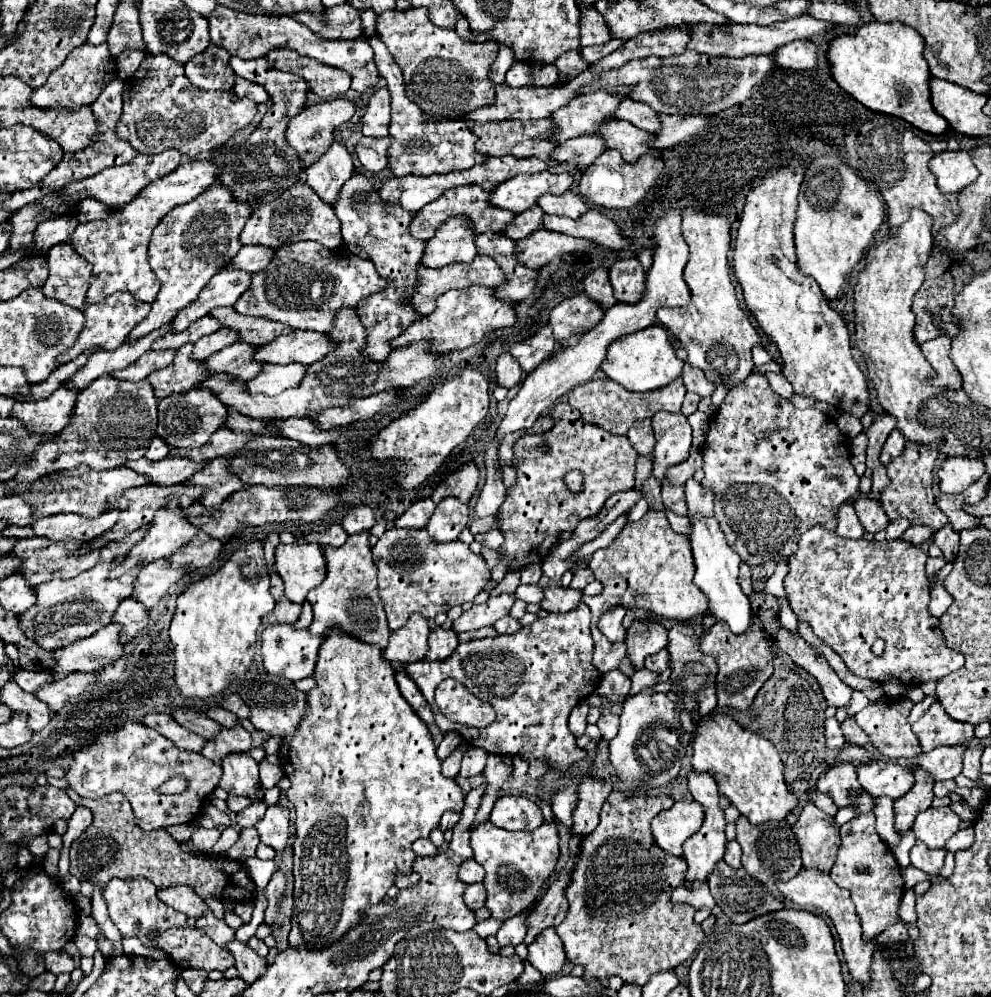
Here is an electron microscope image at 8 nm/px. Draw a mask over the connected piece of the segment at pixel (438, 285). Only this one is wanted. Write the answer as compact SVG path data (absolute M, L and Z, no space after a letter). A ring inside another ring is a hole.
M476 256L476 260L472 260L470 264L450 264L446 268L438 268L438 270L432 270L432 268L418 268L418 280L414 284L414 290L406 300L404 304L410 304L420 316L428 316L430 312L434 312L434 306L436 306L436 296L452 290L452 288L466 288L466 286L472 286L472 284L480 284L480 286L490 286L490 288L496 288L500 284L504 284L504 274L502 270L498 268L498 264L490 258L490 256Z

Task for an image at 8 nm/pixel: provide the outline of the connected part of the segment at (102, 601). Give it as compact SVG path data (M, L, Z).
M114 562L110 564L98 564L90 568L88 572L82 572L76 578L70 580L50 580L46 584L38 584L34 588L36 592L36 604L22 612L18 616L20 628L30 640L36 640L42 648L52 650L52 646L66 646L74 642L76 638L92 636L98 628L104 628L112 622L112 616L118 608L118 604L128 598L134 590L134 578L142 566L132 568L124 576L110 580L108 572L114 568Z

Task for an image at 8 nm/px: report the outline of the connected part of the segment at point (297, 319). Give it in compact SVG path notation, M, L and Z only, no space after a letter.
M298 242L274 252L274 260L252 276L250 288L238 298L234 310L238 314L288 324L294 330L330 332L340 308L356 308L362 298L384 288L386 280L378 276L370 260L342 252L342 248L328 250L316 242Z

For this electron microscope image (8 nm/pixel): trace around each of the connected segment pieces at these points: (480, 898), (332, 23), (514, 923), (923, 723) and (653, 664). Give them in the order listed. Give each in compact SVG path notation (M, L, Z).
M470 884L464 892L464 900L466 900L466 906L470 910L478 910L486 904L486 888L484 884Z
M350 4L326 8L326 16L322 16L322 20L314 20L310 12L298 12L294 20L308 26L320 38L328 40L356 40L358 36L362 36L360 14Z
M522 912L522 916L514 916L514 920L506 920L502 924L502 928L496 934L500 946L508 946L508 944L516 946L516 944L522 944L524 942L526 932L528 932L528 924L526 924L528 914L530 912Z
M934 702L912 724L912 730L920 740L922 752L930 752L938 746L964 744L964 742L970 742L974 738L974 726L952 720L938 702Z
M660 650L658 654L648 656L646 662L644 662L644 666L646 666L648 670L652 670L652 672L664 672L666 666L668 666L668 660L670 660L668 650Z

